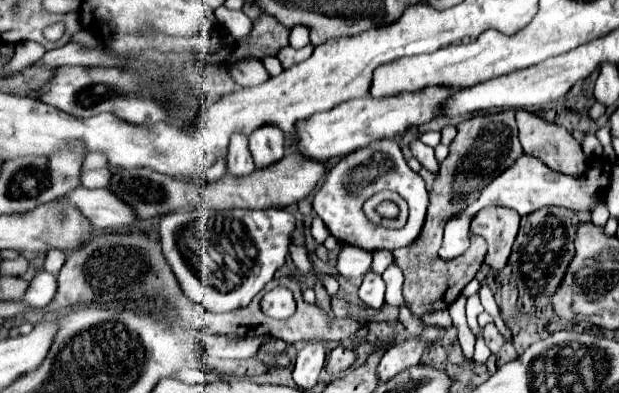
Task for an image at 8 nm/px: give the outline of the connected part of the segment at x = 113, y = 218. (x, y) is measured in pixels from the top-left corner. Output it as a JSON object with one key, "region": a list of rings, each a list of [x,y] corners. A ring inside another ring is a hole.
{"region":[[[77,187],[65,195],[97,231],[115,231],[121,227],[131,227],[135,223],[135,213],[121,199],[117,199],[107,189],[85,189]]]}

